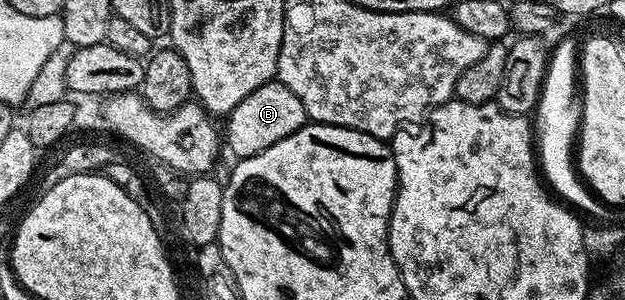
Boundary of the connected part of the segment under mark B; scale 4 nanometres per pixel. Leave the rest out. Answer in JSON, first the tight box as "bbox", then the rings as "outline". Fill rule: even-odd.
{"bbox":[223,79,307,159],"outline":[[[276,79],[263,83],[263,87],[255,87],[255,91],[239,103],[239,107],[230,111],[226,121],[229,122],[225,129],[223,125],[223,141],[229,144],[230,151],[237,159],[259,155],[267,151],[267,147],[275,147],[275,143],[295,135],[295,131],[307,124],[303,103],[299,103],[299,98]]]}

